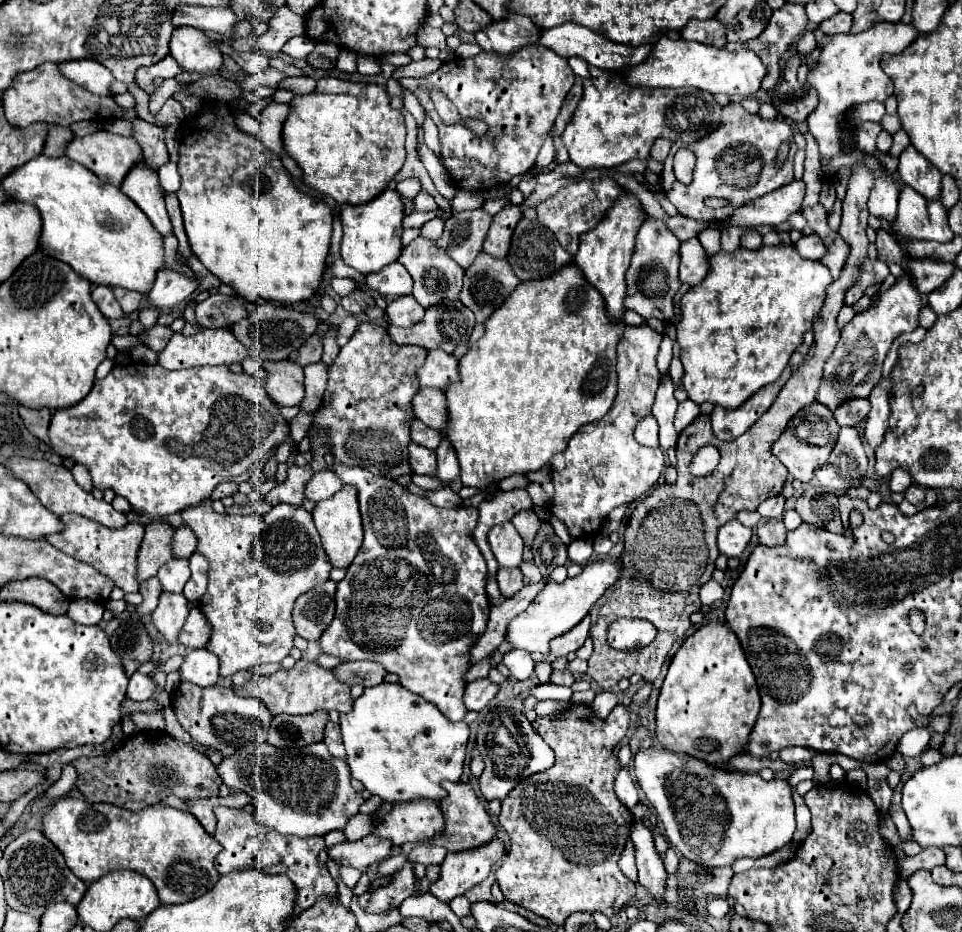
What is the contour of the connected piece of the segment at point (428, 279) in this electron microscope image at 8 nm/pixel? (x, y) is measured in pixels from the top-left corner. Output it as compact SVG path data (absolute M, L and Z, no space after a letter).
M421 236L415 238L409 246L403 248L403 254L399 256L399 262L413 276L415 284L413 284L411 294L423 308L433 306L435 302L441 302L441 300L457 300L461 284L463 284L463 268L453 258L449 258L449 254L445 250L441 250L435 240L421 238Z

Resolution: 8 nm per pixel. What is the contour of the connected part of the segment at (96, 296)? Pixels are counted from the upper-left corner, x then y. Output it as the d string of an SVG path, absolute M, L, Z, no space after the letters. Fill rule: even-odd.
M95 286L91 296L105 318L121 318L123 316L123 310L121 310L121 306L109 286Z

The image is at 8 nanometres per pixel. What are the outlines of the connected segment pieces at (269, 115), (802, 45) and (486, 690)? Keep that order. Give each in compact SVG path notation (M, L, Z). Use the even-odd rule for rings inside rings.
M269 104L259 116L261 130L257 134L257 140L261 140L275 154L283 154L281 126L283 126L283 120L287 118L287 112L289 112L287 104Z
M805 32L803 36L801 36L801 40L797 42L797 52L801 52L801 54L811 54L813 50L815 50L815 46L817 46L817 42L815 42L815 36L813 36L813 32Z
M489 678L475 680L475 682L467 684L465 694L463 694L463 704L467 706L467 710L479 712L497 694L497 690L499 690L499 686L493 684L493 682L489 682Z

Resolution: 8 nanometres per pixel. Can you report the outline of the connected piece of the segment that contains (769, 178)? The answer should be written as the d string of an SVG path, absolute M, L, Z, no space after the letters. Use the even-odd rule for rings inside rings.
M731 102L729 106L723 108L723 124L715 134L709 134L707 138L693 142L687 146L689 150L695 152L697 164L695 164L695 178L693 182L685 188L681 182L677 182L673 174L673 156L675 150L679 150L679 144L673 144L667 160L663 162L663 172L661 172L661 186L665 190L667 200L683 214L691 214L691 218L703 218L705 216L705 204L703 200L707 196L723 198L727 200L727 208L735 210L759 196L765 196L767 192L773 192L789 182L793 182L793 156L797 152L793 132L789 124L773 120L765 122L757 114L745 112L739 104ZM789 142L791 152L783 168L775 168L775 152L779 144Z

